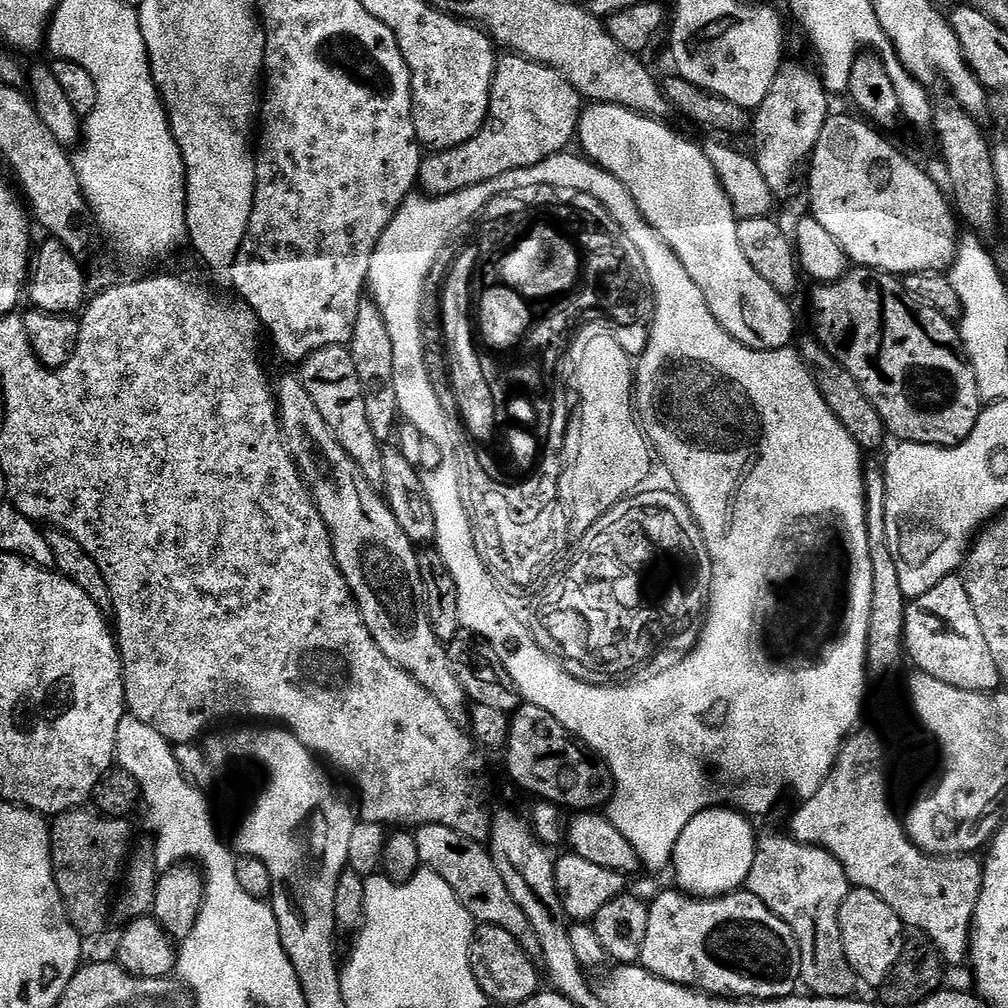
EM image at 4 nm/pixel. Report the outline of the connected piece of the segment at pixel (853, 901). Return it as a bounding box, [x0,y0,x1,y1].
[840,887,906,986]

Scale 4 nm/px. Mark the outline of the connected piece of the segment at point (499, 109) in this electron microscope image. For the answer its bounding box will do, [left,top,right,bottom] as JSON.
[419,55,581,197]

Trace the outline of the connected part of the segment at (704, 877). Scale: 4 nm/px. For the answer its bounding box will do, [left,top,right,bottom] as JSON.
[671,806,758,898]

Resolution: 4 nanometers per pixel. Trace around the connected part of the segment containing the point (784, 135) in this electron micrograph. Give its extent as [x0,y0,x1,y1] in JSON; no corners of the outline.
[754,63,830,198]

